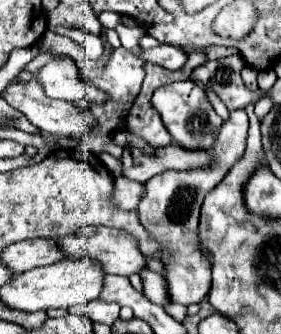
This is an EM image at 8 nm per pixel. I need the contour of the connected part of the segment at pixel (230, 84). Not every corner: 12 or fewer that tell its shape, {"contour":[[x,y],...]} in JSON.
{"contour":[[240,58],[208,60],[192,80],[212,88],[228,110],[262,96],[242,84]]}

